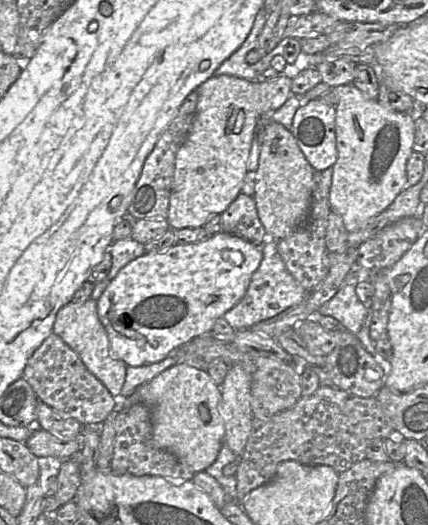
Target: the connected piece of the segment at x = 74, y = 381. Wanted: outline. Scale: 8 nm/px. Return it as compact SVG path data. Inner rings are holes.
M53 332L29 359L23 377L41 402L60 415L76 419L83 426L101 425L116 405L115 397L104 384L86 368L78 354Z

